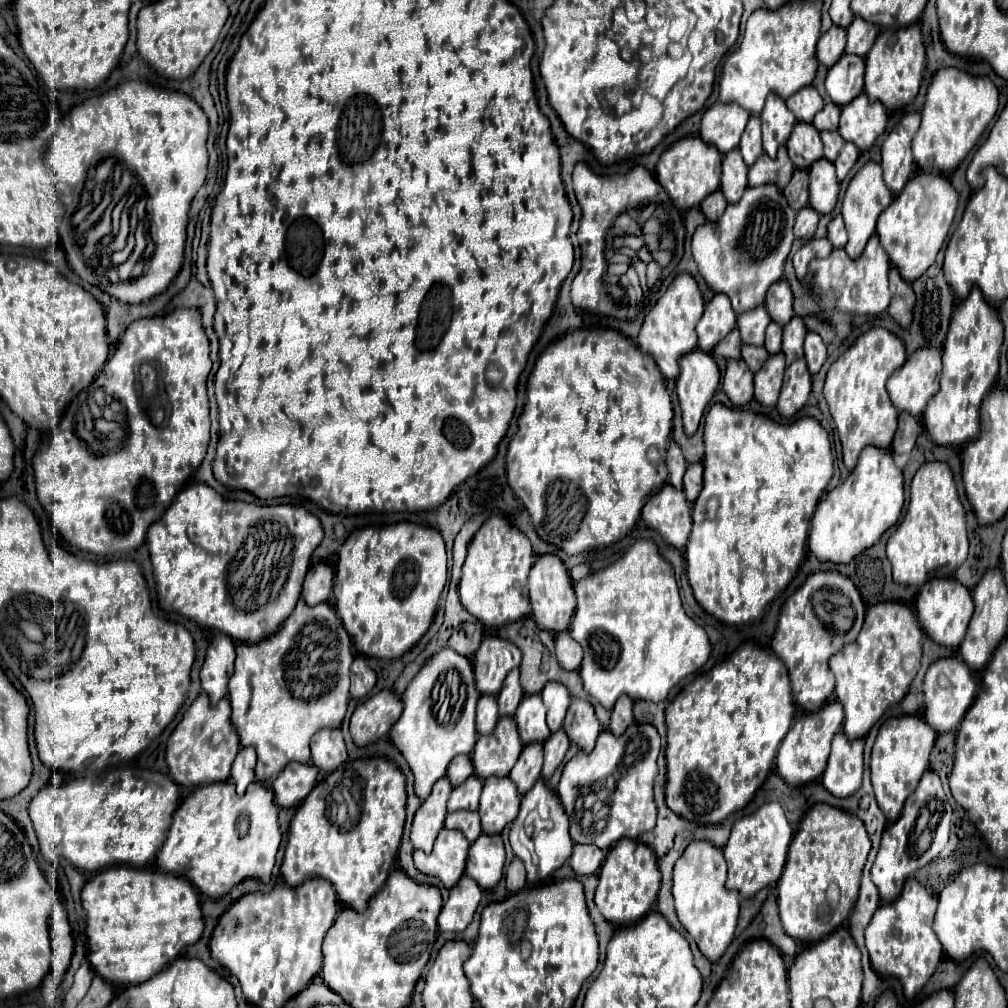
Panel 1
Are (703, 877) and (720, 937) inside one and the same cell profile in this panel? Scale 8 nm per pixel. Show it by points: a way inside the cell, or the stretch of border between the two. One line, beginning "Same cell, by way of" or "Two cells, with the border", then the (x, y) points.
Same cell, by way of (729, 908), (726, 929)

